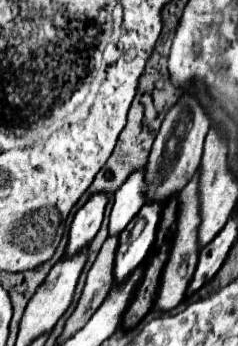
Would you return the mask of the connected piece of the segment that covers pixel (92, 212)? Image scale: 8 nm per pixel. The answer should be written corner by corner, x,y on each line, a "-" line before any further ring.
96,193
76,213
76,217
72,221
72,227
70,227
70,239
68,239
68,247
66,247
66,257
74,255
76,251
80,251
86,243
90,243
94,239
94,235
100,229
104,209
106,209
106,203
108,203
110,197
112,197
110,193

